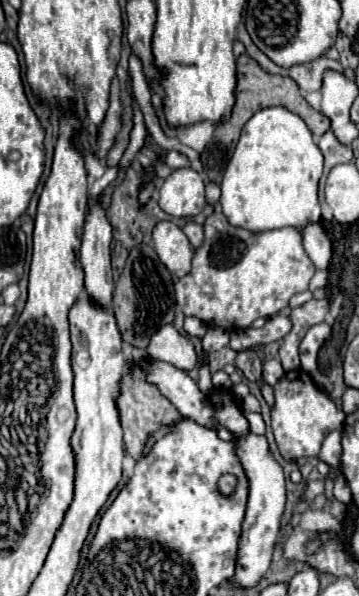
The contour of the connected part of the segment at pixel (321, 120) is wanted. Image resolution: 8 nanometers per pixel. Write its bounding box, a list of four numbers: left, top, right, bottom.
[201,54,331,184]

